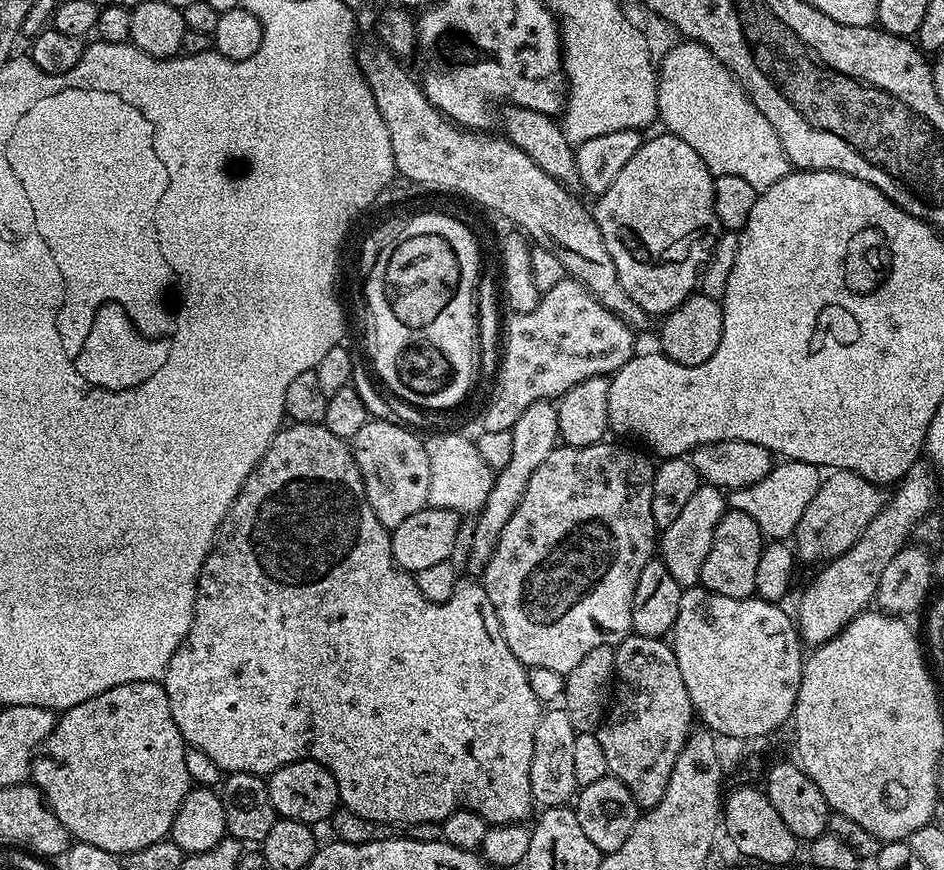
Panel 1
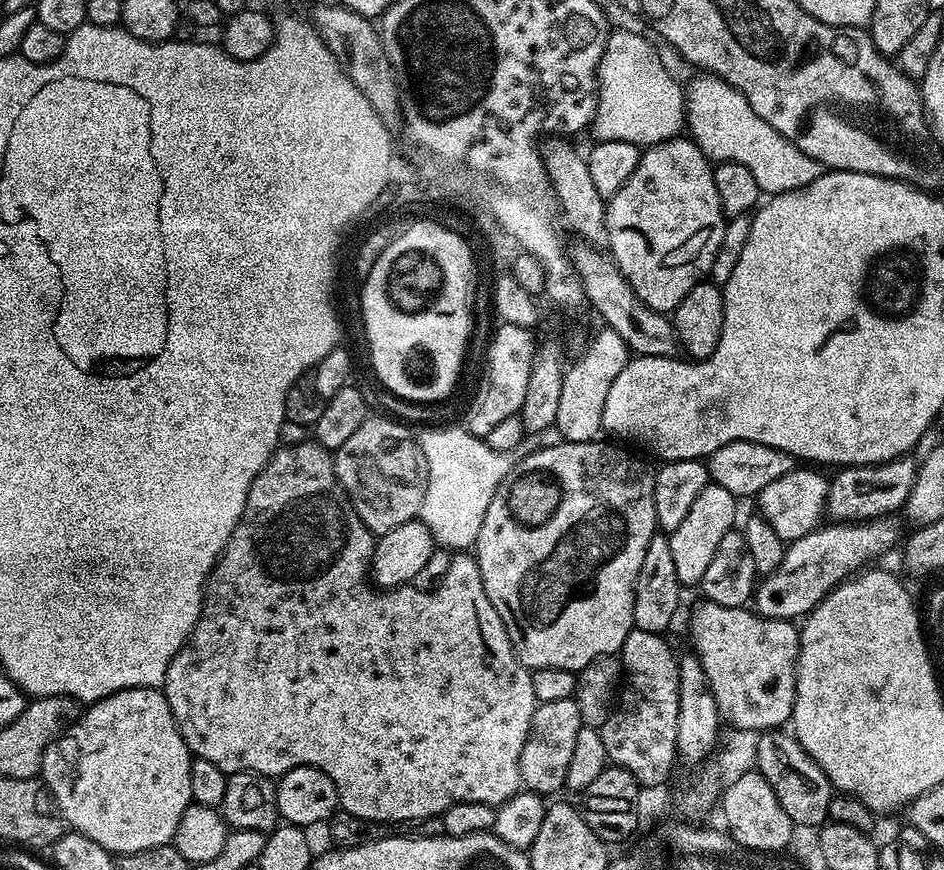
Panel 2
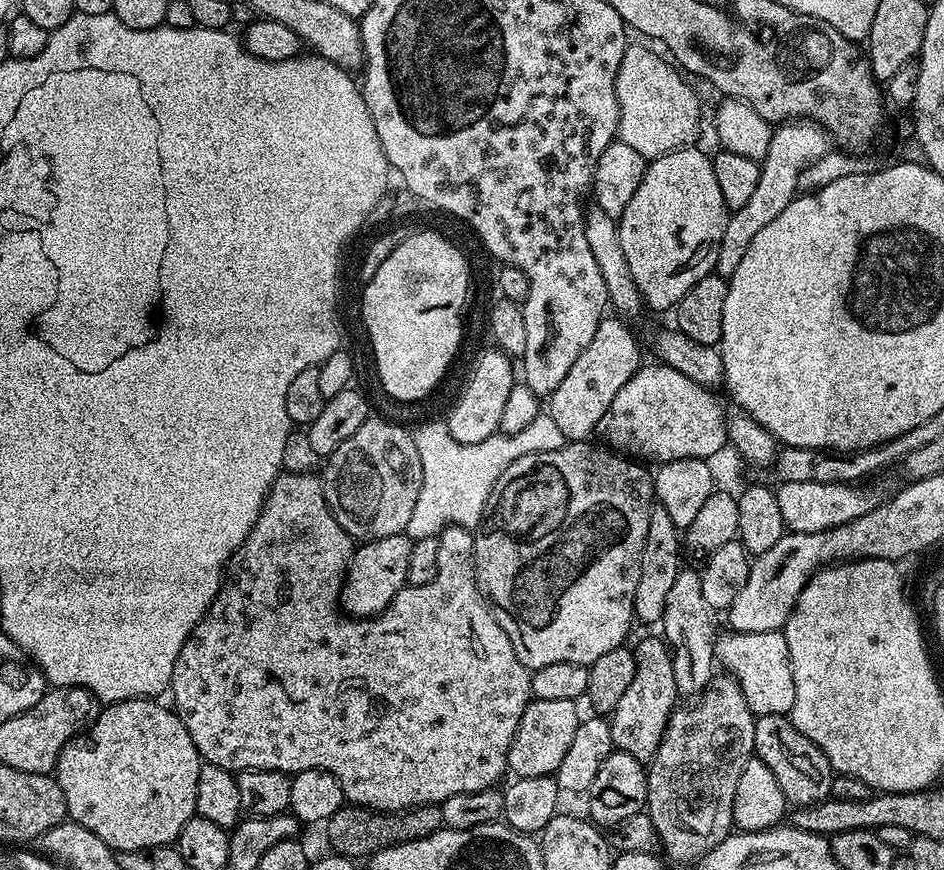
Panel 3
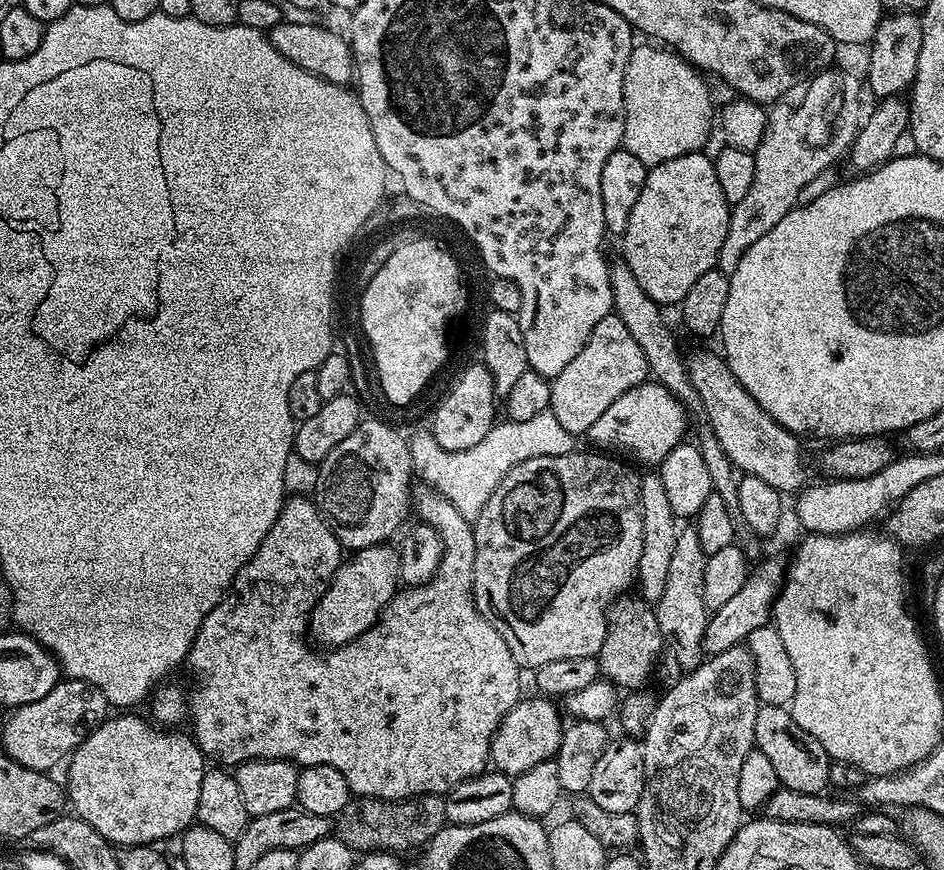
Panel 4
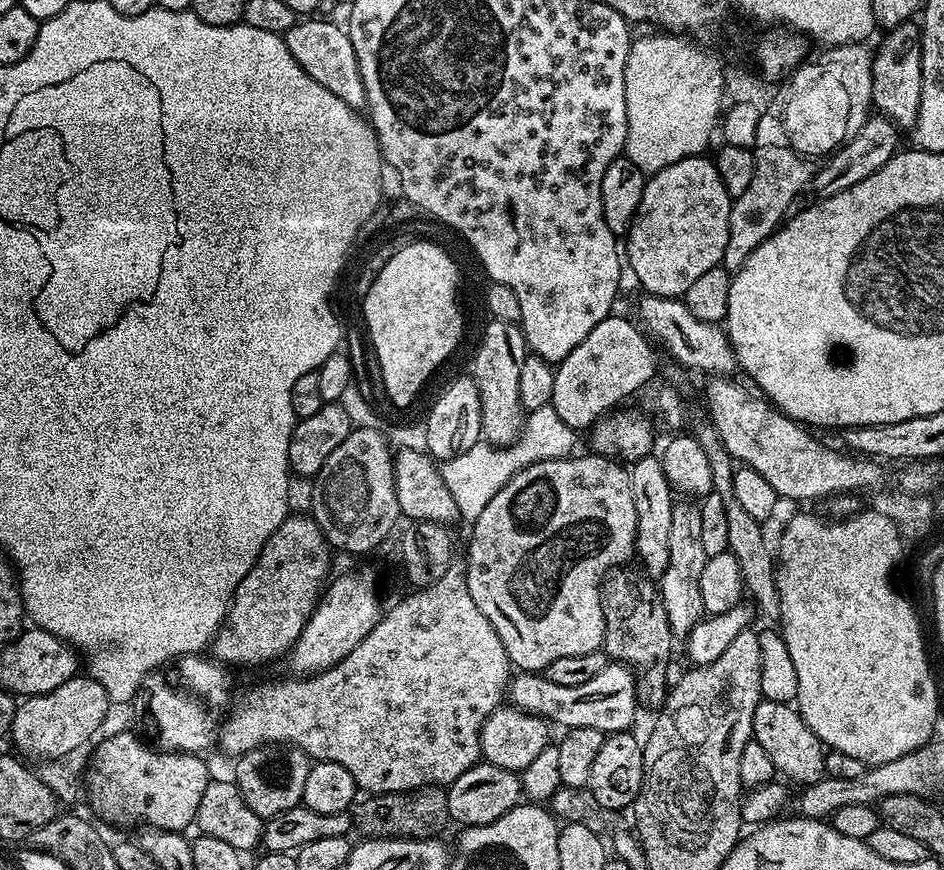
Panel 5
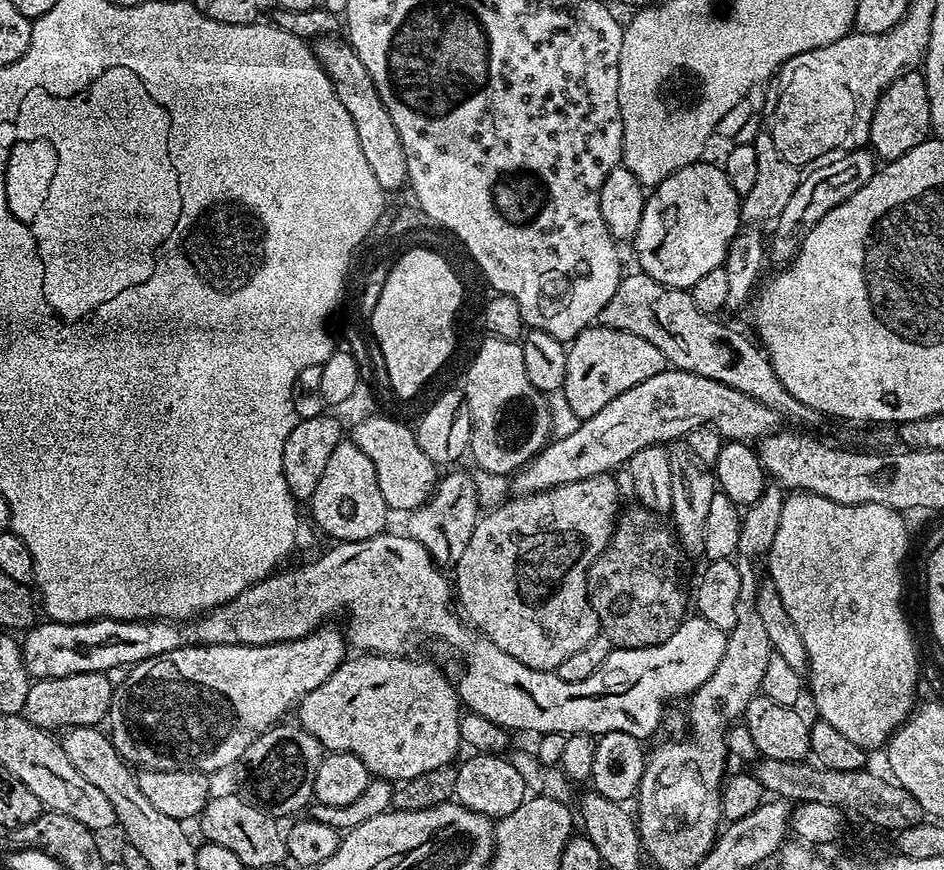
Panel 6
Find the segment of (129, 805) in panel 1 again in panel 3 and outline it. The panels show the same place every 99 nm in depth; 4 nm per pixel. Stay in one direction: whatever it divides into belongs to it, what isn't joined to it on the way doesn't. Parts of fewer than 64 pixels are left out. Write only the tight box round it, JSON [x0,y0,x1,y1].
[54,698,200,852]

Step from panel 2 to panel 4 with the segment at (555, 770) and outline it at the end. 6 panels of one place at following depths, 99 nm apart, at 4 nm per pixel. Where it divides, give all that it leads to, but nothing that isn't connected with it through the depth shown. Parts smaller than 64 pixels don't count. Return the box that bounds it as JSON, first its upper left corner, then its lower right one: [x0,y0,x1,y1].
[491,694,565,778]

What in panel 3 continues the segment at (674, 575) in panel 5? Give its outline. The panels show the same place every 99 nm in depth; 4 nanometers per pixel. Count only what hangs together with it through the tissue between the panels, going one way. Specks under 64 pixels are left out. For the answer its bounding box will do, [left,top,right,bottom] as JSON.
[662,567,718,698]

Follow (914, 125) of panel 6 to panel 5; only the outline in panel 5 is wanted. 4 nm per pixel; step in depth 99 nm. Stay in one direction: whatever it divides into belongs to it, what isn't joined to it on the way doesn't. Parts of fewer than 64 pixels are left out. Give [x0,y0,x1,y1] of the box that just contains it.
[872,22,922,129]

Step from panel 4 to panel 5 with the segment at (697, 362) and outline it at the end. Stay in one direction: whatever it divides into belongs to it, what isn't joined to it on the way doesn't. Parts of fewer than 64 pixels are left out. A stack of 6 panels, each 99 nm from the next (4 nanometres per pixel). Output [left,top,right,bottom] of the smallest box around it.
[704,374,884,500]

